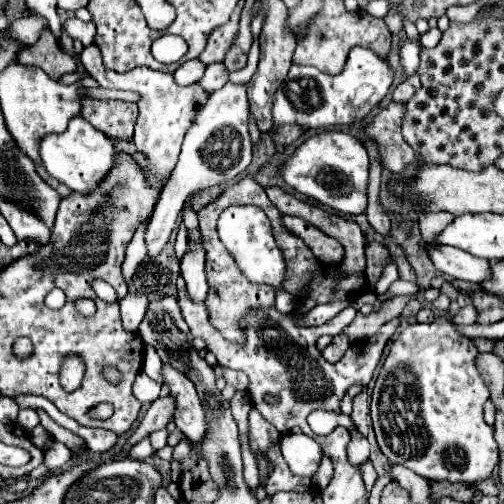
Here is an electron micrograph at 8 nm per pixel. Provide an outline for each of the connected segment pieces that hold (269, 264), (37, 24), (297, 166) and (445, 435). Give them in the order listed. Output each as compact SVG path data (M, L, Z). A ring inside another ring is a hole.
M254 206L226 208L218 220L218 234L224 246L232 252L232 256L236 256L236 262L240 264L240 270L244 272L244 276L248 276L248 280L254 280L258 284L272 286L276 290L276 308L280 312L292 312L298 304L298 298L282 288L282 282L286 278L286 260L272 236L270 222L264 216L264 212Z
M36 14L36 16L20 18L20 20L12 22L8 34L10 34L12 38L20 40L22 44L28 44L28 46L30 46L30 44L34 44L34 42L40 38L40 34L42 34L42 30L44 30L46 26L48 26L48 22Z
M322 132L308 138L282 166L282 178L296 192L344 214L364 214L368 204L368 152L362 142L344 132Z
M436 316L430 324L410 324L398 334L378 374L370 406L378 446L390 462L402 464L428 480L478 484L492 474L498 464L498 444L492 426L482 418L488 386L476 368L476 356L474 342L460 334L446 316Z

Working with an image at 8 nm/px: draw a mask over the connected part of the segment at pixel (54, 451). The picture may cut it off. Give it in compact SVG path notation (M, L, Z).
M54 441L52 446L45 451L43 464L52 471L62 468L71 458L72 455L67 455L67 447L62 443Z

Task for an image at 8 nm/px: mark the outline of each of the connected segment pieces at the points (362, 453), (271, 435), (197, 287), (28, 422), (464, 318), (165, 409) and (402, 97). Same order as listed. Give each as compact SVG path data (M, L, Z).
M350 432L350 436L352 436L352 440L350 440L350 444L348 444L348 460L350 460L350 464L352 466L358 466L358 464L362 464L364 460L368 460L368 454L370 454L370 444L368 444L368 440L364 440L364 436L360 436L360 432Z
M253 407L248 416L250 422L250 446L254 452L264 452L270 448L270 444L276 444L276 440L280 438L280 432L276 432L276 428L272 428L272 424L268 420L264 420L260 416L260 412Z
M188 244L184 256L182 256L182 276L186 280L186 288L190 292L190 298L194 302L204 302L208 294L208 282L206 282L206 270L204 270L204 244Z
M20 410L20 414L18 414L18 424L20 424L24 430L28 430L28 432L34 430L34 428L40 424L36 410Z
M464 306L464 308L460 308L458 314L452 318L452 322L458 324L458 326L474 324L474 320L476 320L476 308L472 308L472 306Z
M164 396L164 398L158 398L146 412L144 420L138 424L138 428L132 432L132 436L128 438L126 442L126 448L132 448L138 440L142 440L144 436L148 436L150 432L154 430L160 430L160 428L166 428L166 424L172 420L174 416L174 410L176 410L176 400L172 396Z
M412 74L412 76L408 76L404 82L400 82L400 84L394 88L394 92L392 92L392 102L402 102L402 104L406 104L406 102L414 96L416 88L420 88L420 78L418 78L416 74Z

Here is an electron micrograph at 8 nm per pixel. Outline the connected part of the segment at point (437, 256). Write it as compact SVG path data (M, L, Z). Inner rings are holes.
M436 246L430 250L430 260L442 274L452 276L454 280L482 284L492 276L488 260L476 258L460 248Z

